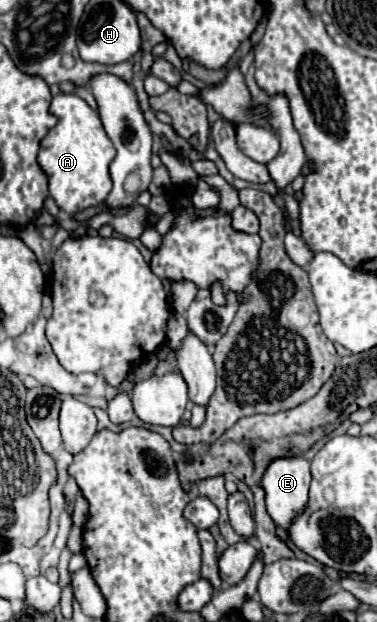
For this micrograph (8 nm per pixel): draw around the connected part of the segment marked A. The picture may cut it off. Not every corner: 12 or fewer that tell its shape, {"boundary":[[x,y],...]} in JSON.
{"boundary":[[58,94],[38,166],[68,214],[112,190],[98,112]]}

